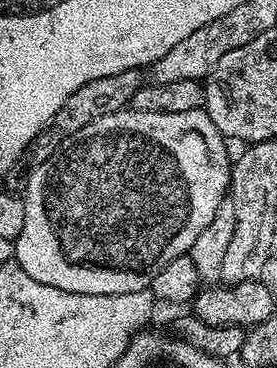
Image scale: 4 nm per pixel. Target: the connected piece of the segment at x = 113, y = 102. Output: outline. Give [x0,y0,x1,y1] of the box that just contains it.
[24,69,145,165]

